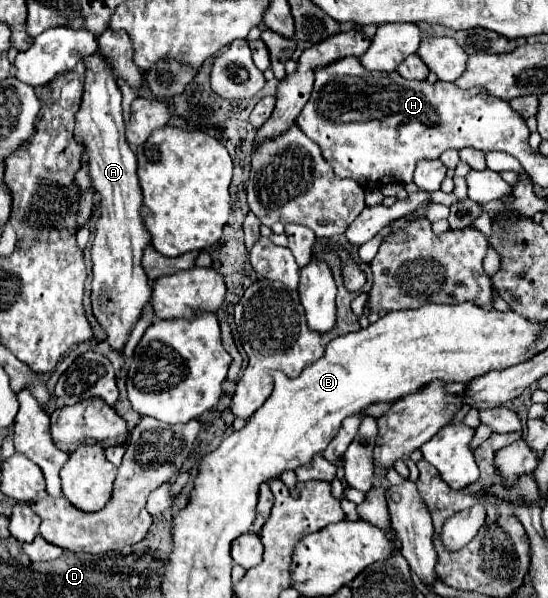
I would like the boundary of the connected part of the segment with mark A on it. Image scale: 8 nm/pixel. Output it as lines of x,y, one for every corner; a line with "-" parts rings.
92,55
86,61
86,81
84,81
84,99
82,107
76,115
76,141
82,141
86,151
88,151
88,163
90,163
90,177
92,177
92,187
96,193
100,193
100,219
96,221
96,237
92,243
92,269
94,269
94,279
92,279
92,311
100,325
104,327
108,335
110,347
116,351
122,351
130,331
138,323
144,305
150,301
152,289
148,285
148,277
142,267
142,253
144,247
150,243
150,233
142,221
142,195
140,195
140,185
136,179
136,155
128,147
126,135
124,135
124,121
122,121
122,93
116,85
116,79
108,67
108,63
100,55

